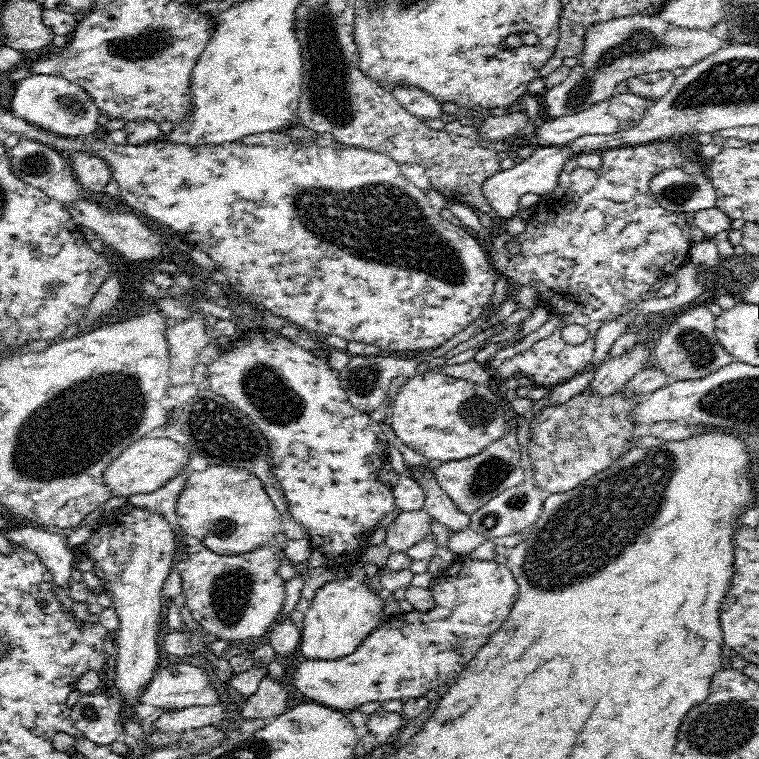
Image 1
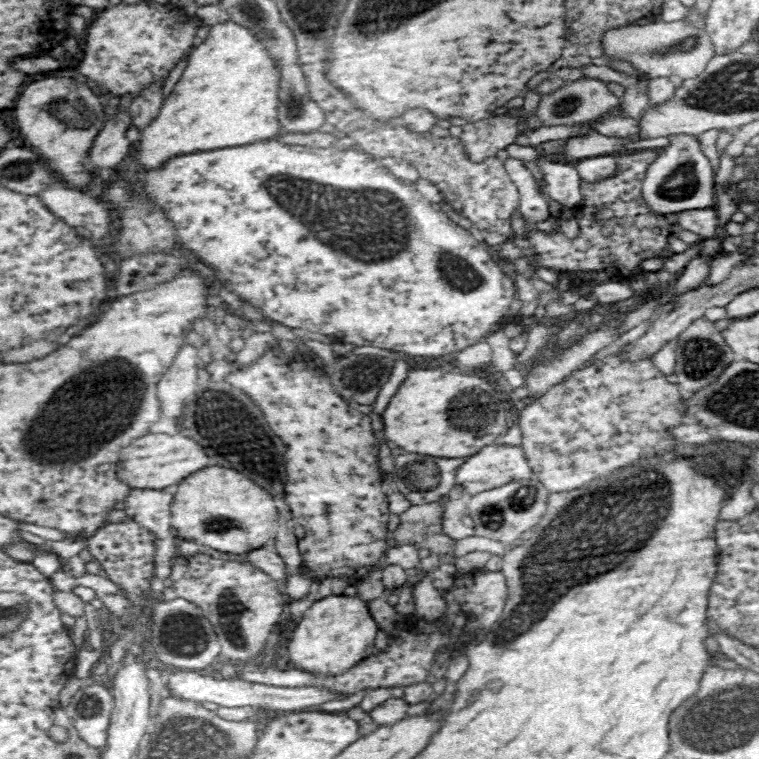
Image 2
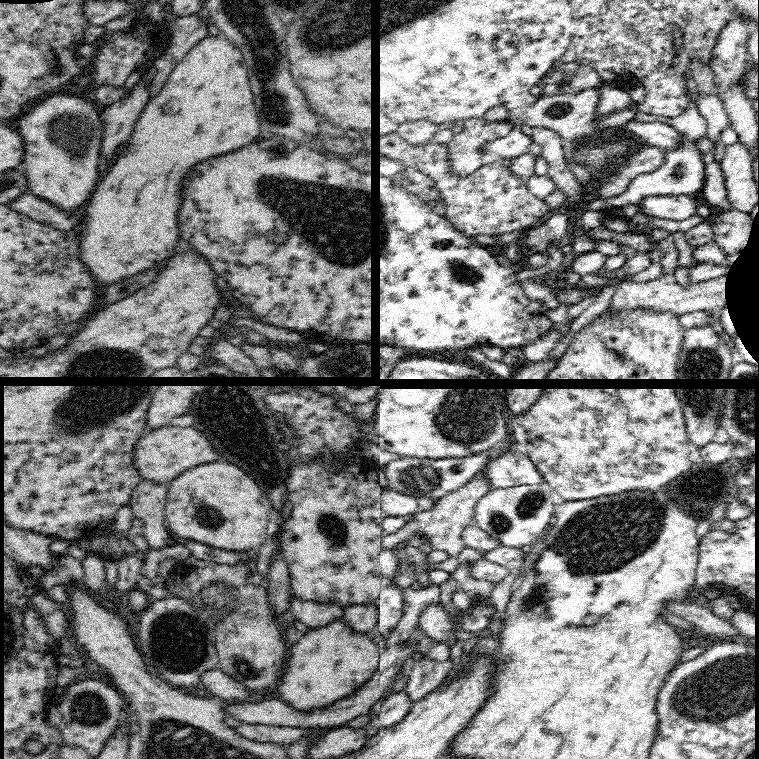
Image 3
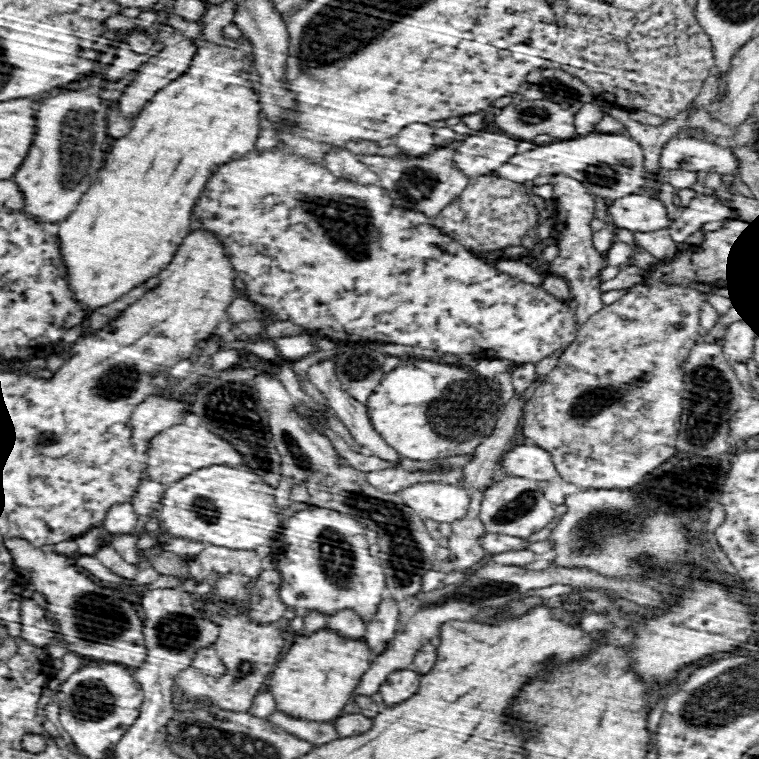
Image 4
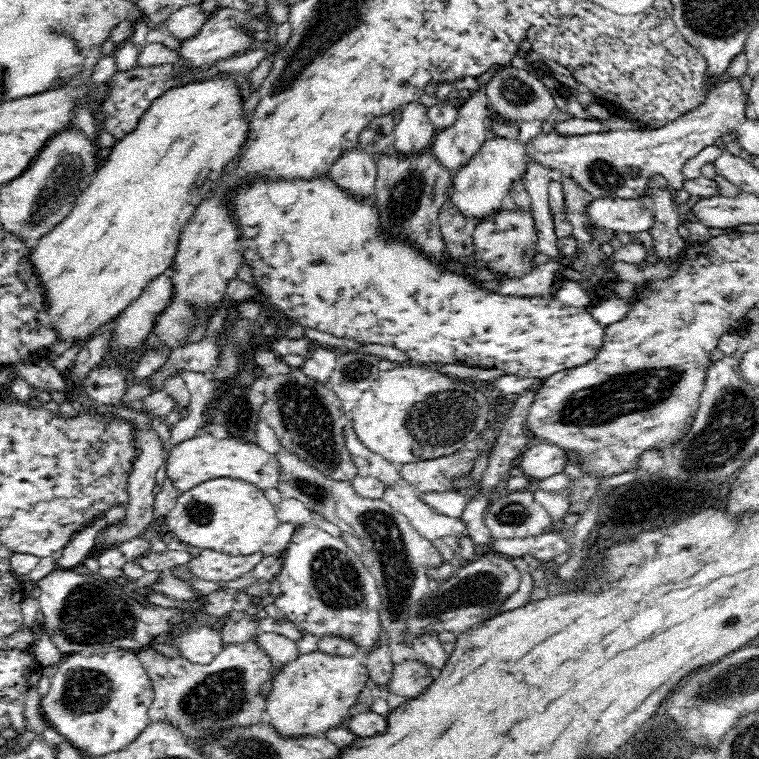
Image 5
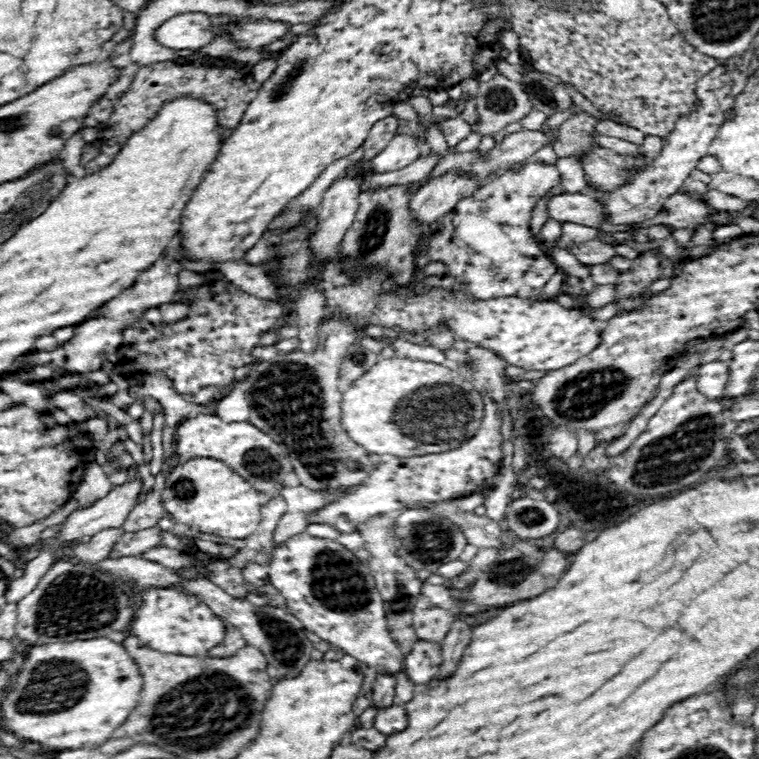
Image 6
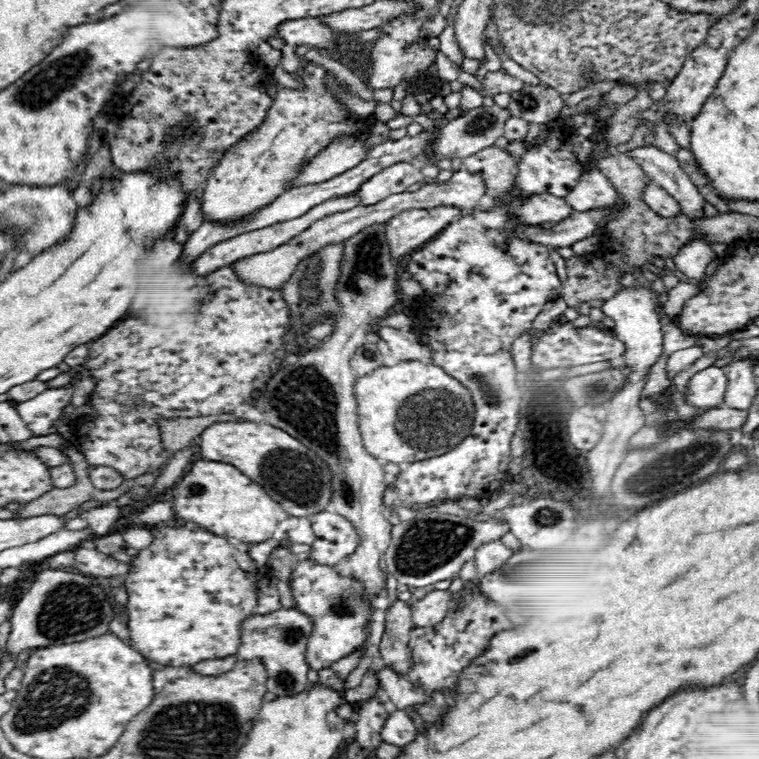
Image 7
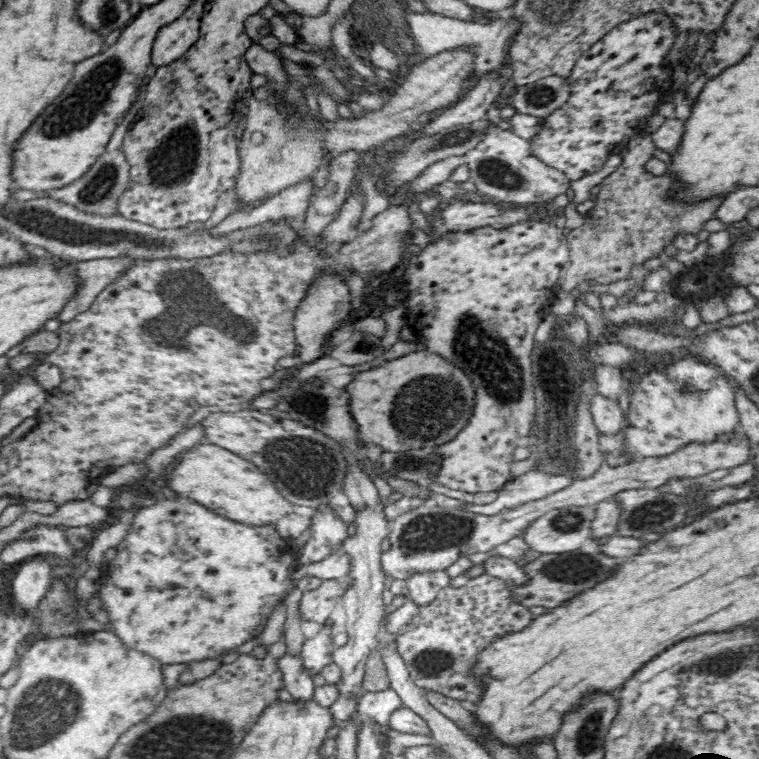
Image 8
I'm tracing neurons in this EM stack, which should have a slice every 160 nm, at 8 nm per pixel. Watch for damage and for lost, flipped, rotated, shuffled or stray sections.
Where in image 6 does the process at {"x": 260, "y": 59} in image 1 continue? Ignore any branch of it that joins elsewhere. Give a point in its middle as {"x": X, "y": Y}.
{"x": 90, "y": 242}

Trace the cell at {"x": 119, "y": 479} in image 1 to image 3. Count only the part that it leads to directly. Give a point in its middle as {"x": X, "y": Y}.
{"x": 162, "y": 454}

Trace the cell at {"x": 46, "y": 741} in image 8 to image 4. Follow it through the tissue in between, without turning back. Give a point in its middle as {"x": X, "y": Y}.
{"x": 98, "y": 705}

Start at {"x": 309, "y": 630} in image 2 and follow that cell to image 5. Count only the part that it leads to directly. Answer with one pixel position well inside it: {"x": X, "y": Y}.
{"x": 312, "y": 693}

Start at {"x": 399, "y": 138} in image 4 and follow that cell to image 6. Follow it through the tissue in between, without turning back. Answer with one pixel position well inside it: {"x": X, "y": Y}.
{"x": 400, "y": 152}

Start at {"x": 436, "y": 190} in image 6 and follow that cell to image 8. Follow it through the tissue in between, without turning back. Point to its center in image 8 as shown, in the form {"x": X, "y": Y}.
{"x": 174, "y": 337}

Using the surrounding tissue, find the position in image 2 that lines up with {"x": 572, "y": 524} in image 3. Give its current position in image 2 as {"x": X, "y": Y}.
{"x": 569, "y": 516}

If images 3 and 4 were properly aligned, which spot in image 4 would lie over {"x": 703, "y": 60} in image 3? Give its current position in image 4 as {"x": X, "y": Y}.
{"x": 694, "y": 71}

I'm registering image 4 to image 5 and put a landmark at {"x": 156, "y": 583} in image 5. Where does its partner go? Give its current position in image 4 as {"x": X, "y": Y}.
{"x": 150, "y": 578}

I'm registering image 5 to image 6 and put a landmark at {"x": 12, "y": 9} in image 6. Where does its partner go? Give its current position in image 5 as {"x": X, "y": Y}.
{"x": 17, "y": 9}

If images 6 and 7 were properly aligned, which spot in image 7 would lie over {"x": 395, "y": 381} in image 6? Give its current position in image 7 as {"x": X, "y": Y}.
{"x": 407, "y": 386}

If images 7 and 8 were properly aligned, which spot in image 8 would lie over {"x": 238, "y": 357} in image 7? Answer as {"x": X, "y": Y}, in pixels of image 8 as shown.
{"x": 234, "y": 357}

